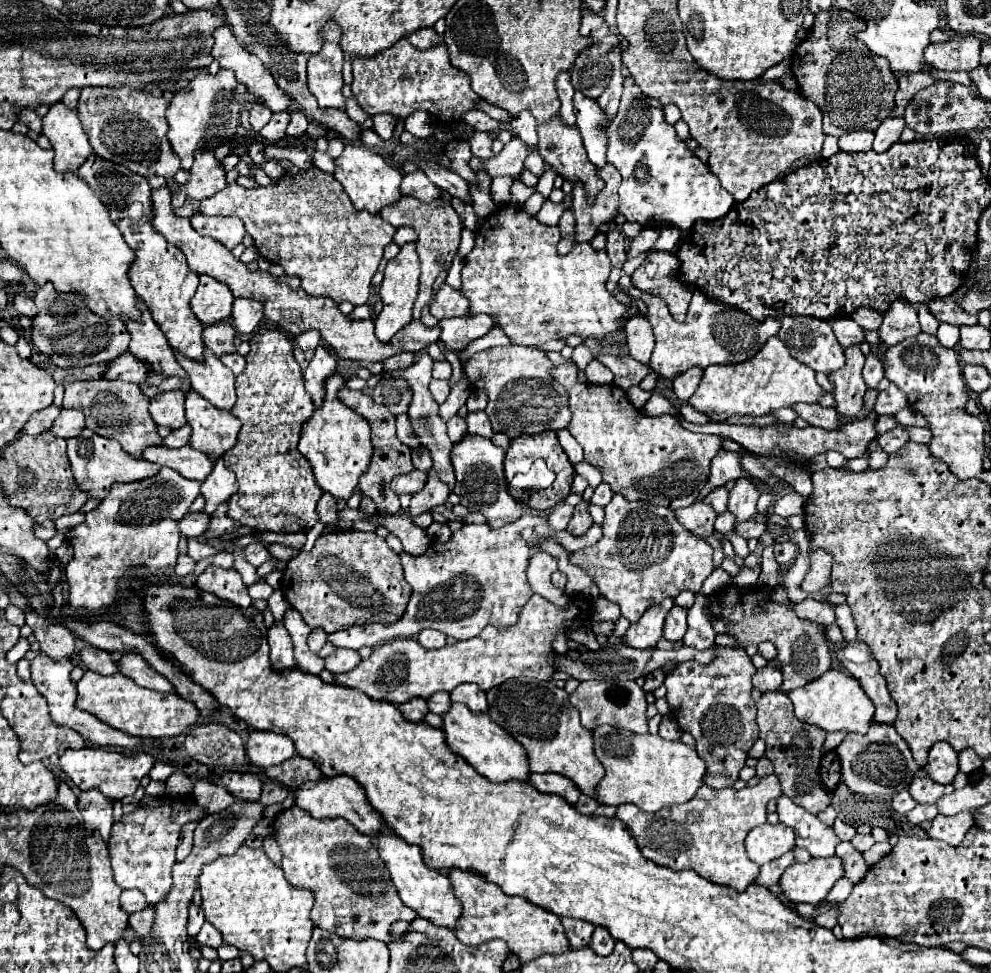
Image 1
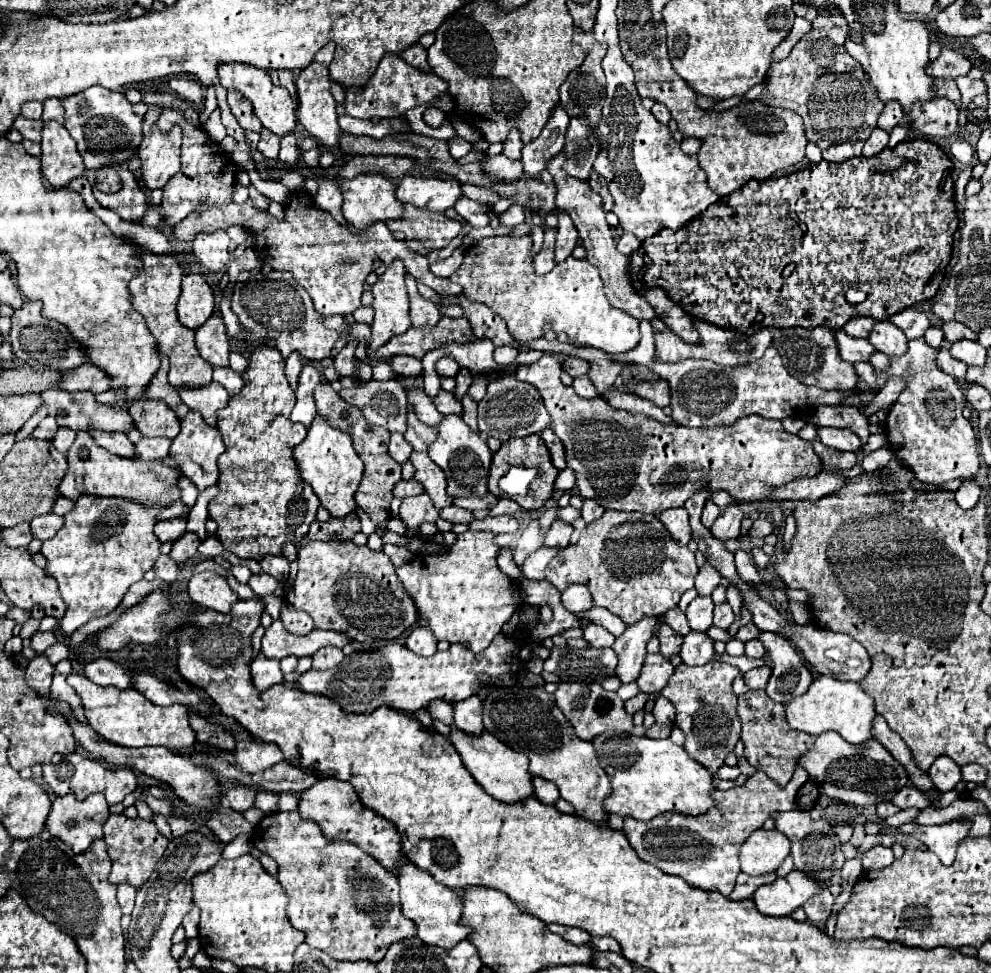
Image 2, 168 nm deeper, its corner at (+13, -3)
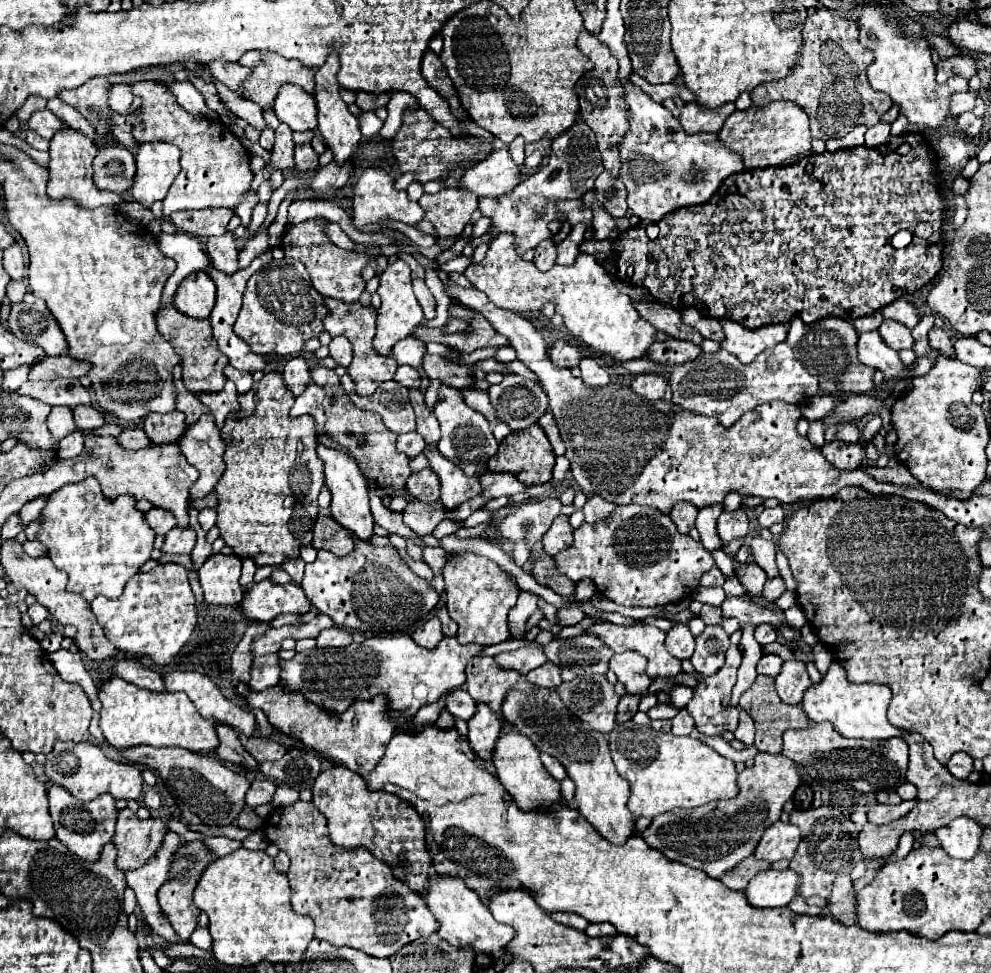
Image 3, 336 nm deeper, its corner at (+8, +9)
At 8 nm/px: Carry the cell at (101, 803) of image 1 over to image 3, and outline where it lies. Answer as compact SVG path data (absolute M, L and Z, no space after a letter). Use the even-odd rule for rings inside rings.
M51 785L47 789L47 799L49 799L49 813L55 823L57 839L65 843L67 849L79 859L85 859L89 863L97 861L101 855L101 847L105 847L105 843L111 843L113 839L115 819L117 819L115 799L109 793L105 793L89 803L81 803L73 795L69 795L69 791L61 789L59 785Z

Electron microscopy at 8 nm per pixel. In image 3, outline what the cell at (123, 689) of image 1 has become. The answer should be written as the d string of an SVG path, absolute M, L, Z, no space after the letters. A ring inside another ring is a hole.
M113 677L103 683L99 691L99 701L103 703L101 707L101 719L99 727L107 739L107 743L115 749L127 749L127 747L137 747L137 745L151 745L151 747L183 747L193 753L211 753L217 749L219 739L215 719L203 719L197 711L197 707L191 703L191 699L185 693L153 693L145 691L133 683L127 683L119 677Z

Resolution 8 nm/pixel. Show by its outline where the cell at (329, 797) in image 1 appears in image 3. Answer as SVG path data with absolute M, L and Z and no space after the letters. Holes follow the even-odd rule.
M335 765L323 771L313 783L313 805L327 817L333 845L345 849L365 847L377 859L393 867L395 879L401 879L411 891L425 893L433 859L425 847L425 823L413 805L391 793L369 791L367 783L355 771Z

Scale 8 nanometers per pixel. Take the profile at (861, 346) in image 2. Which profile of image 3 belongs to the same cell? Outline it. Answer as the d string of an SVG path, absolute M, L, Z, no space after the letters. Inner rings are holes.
M877 331L861 333L857 347L859 347L861 363L881 371L887 379L905 379L909 375L909 367L903 365L897 351L893 351L891 347L885 347Z

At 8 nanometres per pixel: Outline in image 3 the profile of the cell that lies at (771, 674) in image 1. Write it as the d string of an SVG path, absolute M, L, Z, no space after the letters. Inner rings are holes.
M763 655L757 663L757 673L761 675L769 675L769 677L777 677L781 673L781 665L783 665L783 659L779 655Z

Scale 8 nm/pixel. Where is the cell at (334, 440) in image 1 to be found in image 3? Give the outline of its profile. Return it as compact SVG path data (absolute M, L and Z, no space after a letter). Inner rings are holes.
M323 443L317 445L317 453L319 457L323 459L325 463L325 483L327 487L331 489L331 517L341 525L345 527L347 531L351 531L351 535L359 541L369 541L375 531L375 521L373 521L373 515L369 511L369 497L367 497L367 491L369 491L369 485L367 485L367 479L365 475L359 471L355 459L351 455L347 455L345 451L341 449L329 449L325 447Z

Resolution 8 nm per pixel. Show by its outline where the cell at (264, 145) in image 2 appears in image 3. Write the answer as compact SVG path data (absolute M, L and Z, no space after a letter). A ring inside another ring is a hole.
M281 123L279 129L275 131L275 147L271 153L271 159L267 163L267 167L263 167L261 171L254 174L253 181L251 182L251 189L257 193L259 185L263 181L269 179L269 175L279 169L279 171L293 171L295 169L295 161L293 161L293 151L295 151L295 143L291 139L291 129L289 125Z

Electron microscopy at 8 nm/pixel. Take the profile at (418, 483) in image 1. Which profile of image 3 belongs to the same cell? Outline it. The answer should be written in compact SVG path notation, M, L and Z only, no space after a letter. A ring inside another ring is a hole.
M423 469L419 473L411 473L411 477L407 479L407 489L413 497L417 497L425 503L435 503L441 497L441 483L433 469Z

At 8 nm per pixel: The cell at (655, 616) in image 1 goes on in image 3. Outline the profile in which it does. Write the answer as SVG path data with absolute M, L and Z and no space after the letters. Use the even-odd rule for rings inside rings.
M625 651L621 655L611 657L609 669L625 685L627 695L645 695L651 685L651 679L645 673L645 665L645 657L633 651Z

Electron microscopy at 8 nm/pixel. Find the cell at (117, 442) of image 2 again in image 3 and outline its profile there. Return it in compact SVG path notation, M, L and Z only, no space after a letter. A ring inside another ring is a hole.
M89 405L75 407L73 417L75 417L77 427L81 427L81 429L95 429L95 427L101 427L105 423L103 415L99 411L95 411L93 407L89 407Z

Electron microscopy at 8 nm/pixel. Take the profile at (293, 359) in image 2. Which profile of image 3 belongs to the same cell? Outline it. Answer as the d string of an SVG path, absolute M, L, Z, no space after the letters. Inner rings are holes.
M293 357L287 361L285 369L283 369L283 379L285 385L289 387L289 391L297 397L305 391L305 387L311 383L309 379L309 367L305 363L303 357Z

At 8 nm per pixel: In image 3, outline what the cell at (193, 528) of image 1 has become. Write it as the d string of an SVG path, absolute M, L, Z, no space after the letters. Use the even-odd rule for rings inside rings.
M149 509L147 513L145 513L145 523L157 533L157 535L167 535L167 531L169 529L173 529L175 527L175 517L169 513L169 511L165 511L165 509Z

